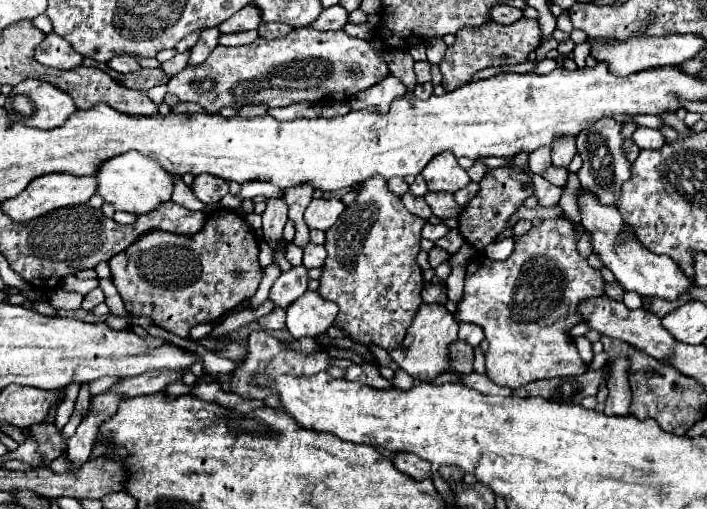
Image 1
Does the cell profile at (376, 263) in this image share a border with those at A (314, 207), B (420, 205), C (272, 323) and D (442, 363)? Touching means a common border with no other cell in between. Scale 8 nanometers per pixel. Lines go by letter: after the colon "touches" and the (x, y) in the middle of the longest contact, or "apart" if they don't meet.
A: touches (337, 220)
B: touches (410, 211)
C: apart
D: touches (407, 328)

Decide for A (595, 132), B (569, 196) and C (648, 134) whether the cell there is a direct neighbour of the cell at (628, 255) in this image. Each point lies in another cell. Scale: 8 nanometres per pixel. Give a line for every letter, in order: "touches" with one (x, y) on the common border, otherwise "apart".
A: touches (598, 199)
B: touches (578, 207)
C: apart

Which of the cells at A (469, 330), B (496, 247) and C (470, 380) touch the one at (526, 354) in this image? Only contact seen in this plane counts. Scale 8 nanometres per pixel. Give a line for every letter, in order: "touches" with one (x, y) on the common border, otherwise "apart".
A: touches (477, 325)
B: touches (504, 259)
C: touches (497, 384)

